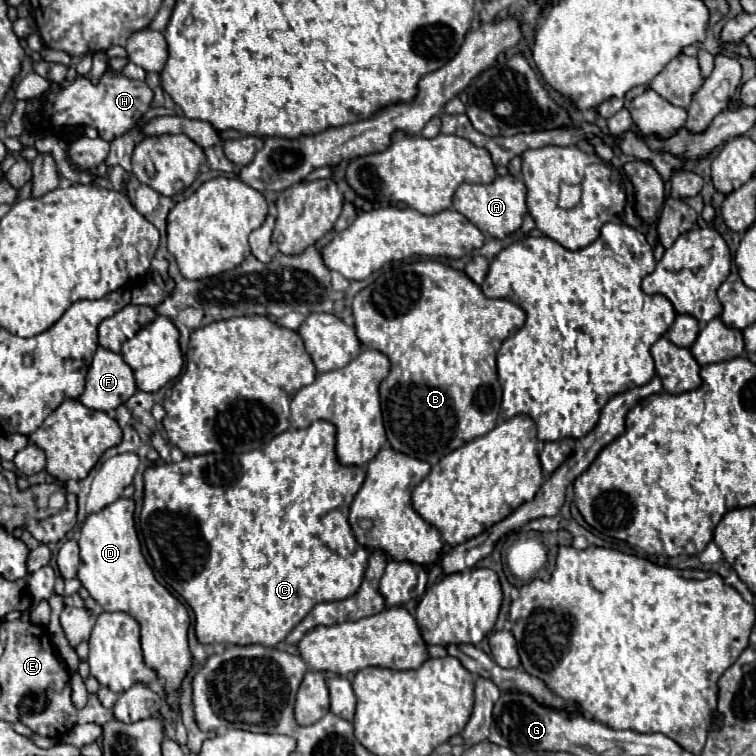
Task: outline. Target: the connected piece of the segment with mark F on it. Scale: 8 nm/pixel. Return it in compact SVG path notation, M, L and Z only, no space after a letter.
M98 347L86 375L86 389L78 397L88 409L110 411L136 393L132 369L120 353Z

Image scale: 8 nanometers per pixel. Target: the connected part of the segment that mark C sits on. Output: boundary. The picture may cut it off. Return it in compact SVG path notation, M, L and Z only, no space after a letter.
M314 421L306 429L294 429L284 431L276 435L270 443L266 443L260 449L240 453L240 455L194 455L184 457L180 463L164 463L154 465L144 471L144 507L140 513L140 529L144 543L148 547L148 553L154 561L154 569L160 573L160 577L192 607L194 611L194 629L200 643L224 643L224 645L252 645L260 643L264 647L276 647L286 639L286 635L312 611L314 605L322 601L340 601L352 597L364 577L366 565L368 565L368 549L360 547L352 535L350 523L348 523L348 507L352 499L356 497L356 491L360 489L360 483L364 483L364 469L362 467L344 467L338 463L334 453L334 425L328 421Z

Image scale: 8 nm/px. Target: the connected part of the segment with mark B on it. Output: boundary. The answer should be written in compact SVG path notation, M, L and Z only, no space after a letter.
M410 259L390 263L362 289L352 303L356 335L368 347L390 359L390 373L380 383L380 401L388 443L394 451L436 465L460 445L494 429L502 387L496 375L496 353L504 339L524 325L524 311L508 299L488 299L464 273L434 259Z

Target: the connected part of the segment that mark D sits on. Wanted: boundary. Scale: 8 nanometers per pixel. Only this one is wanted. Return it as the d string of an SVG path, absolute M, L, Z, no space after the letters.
M122 497L104 507L102 511L88 515L80 529L78 545L78 579L82 587L104 611L124 611L140 623L144 661L160 677L166 679L168 703L174 705L180 681L192 665L186 637L190 615L186 607L156 581L150 565L142 555L138 533L134 527L134 499Z

